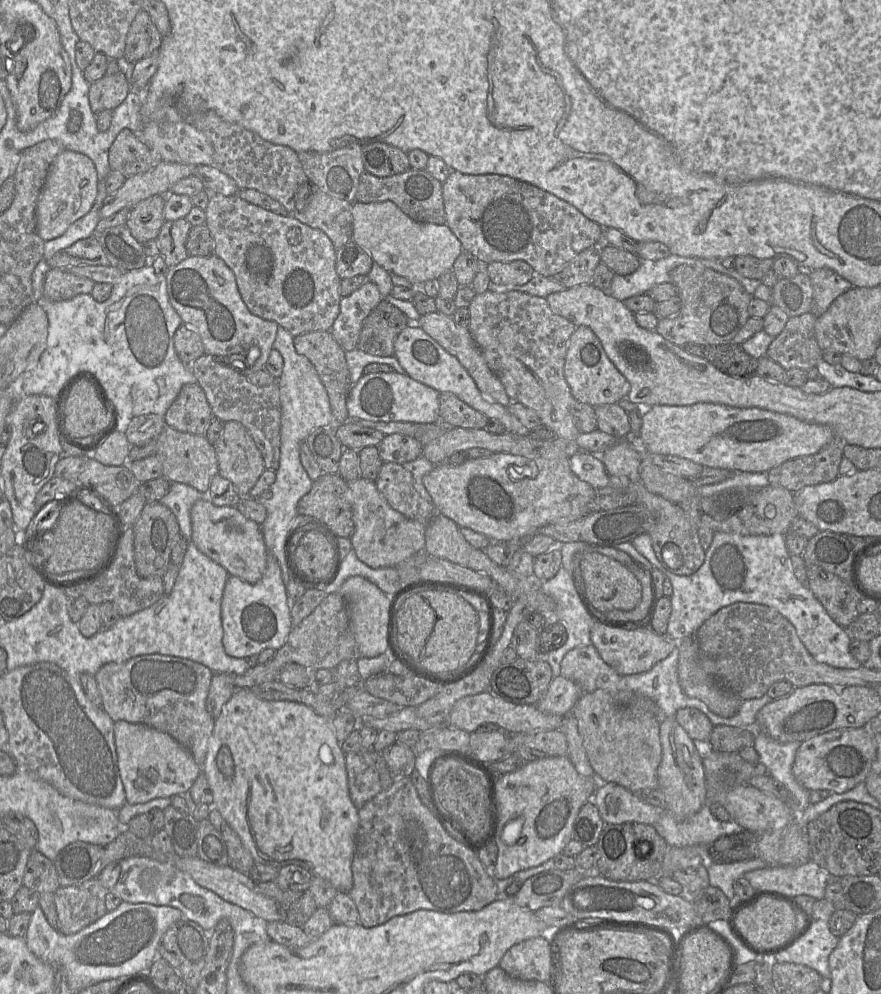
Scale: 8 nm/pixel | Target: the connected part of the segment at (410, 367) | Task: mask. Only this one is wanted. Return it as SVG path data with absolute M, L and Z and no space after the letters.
M407 326L401 331L394 343L394 357L398 360L405 374L439 393L452 393L464 403L483 413L490 420L499 421L507 433L525 434L520 422L508 412L508 408L492 402L482 396L474 380L461 365L459 360L449 354L431 338L422 328Z

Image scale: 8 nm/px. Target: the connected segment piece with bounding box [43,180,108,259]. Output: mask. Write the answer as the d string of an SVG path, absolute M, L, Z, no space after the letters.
M100 180L98 183L97 197L91 210L85 216L71 224L63 235L44 242L44 259L50 258L55 253L73 245L79 240L93 236L96 225L100 220L100 205L107 195L104 182Z

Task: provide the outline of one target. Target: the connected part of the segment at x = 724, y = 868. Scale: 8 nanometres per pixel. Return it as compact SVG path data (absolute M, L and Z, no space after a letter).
M751 859L746 861L739 861L725 864L711 864L707 867L707 872L710 885L719 888L729 898L730 904L732 906L735 904L737 900L740 899L740 897L738 897L734 892L733 889L734 882L737 879L743 877L743 875L748 871L756 869L765 869L769 867L783 867L783 866L769 866L769 864L762 859Z

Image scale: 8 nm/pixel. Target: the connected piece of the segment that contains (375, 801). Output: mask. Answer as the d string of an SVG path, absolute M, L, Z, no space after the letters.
M396 777L392 786L382 790L373 799L358 810L359 826L356 833L355 851L352 859L351 869L353 874L353 887L349 896L355 902L359 912L359 924L365 928L371 928L386 923L393 917L406 915L417 910L425 909L442 913L457 913L462 911L478 911L496 900L498 892L495 879L486 870L477 853L471 851L460 841L451 837L440 824L438 818L422 803L410 777Z

